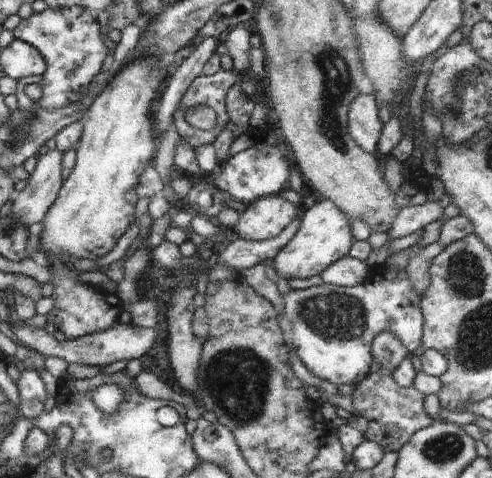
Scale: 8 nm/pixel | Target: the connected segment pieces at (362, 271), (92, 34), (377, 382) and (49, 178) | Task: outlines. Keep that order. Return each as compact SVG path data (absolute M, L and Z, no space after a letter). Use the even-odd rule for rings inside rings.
M349 254L339 258L334 264L326 267L321 277L324 283L339 287L353 287L364 283L368 276L366 262L351 257Z
M81 6L48 7L22 19L12 31L15 39L31 44L43 56L45 71L41 75L30 75L27 80L17 82L16 98L21 111L32 111L35 107L46 110L61 109L83 98L87 86L100 77L102 62L108 54L100 35L100 25L94 13ZM30 83L42 88L42 97L36 102L29 100L24 88Z
M386 369L367 374L364 380L356 384L351 397L356 415L368 420L366 438L380 445L384 453L398 452L415 432L435 422L425 412L425 396L411 387L404 388L396 384L391 372Z
M58 149L38 154L28 185L15 198L11 217L18 225L28 229L31 224L43 222L44 217L58 196L63 181L61 160L64 153Z

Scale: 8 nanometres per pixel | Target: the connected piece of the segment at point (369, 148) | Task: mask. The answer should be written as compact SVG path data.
M360 93L350 103L347 112L348 132L352 135L352 138L365 150L367 153L373 154L379 157L379 151L377 150L377 144L381 135L383 127L380 118L378 117L378 104L372 94Z

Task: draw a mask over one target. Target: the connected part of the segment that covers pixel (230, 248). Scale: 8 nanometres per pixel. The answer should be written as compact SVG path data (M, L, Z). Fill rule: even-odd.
M294 218L277 237L265 241L247 241L232 236L223 245L224 250L211 261L218 261L239 272L244 268L252 268L268 258L274 258L275 254L278 254L278 251L298 232L300 223L300 218Z

